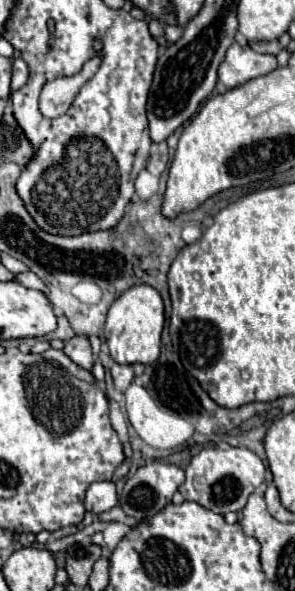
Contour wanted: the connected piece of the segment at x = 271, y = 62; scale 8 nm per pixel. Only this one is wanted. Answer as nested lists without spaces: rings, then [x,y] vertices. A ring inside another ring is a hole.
[[[234,42],[218,68],[218,80],[230,90],[252,78],[264,76],[276,68],[278,62],[274,56],[258,54],[250,46],[240,46],[238,42]]]

